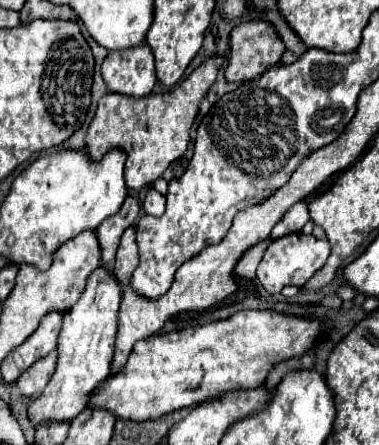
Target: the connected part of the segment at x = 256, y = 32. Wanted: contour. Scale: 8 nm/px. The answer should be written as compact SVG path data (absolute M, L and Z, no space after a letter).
M252 19L246 23L240 23L238 27L232 29L232 41L230 41L230 51L228 51L228 67L226 67L226 79L228 81L244 81L244 79L254 79L262 75L266 69L274 67L280 63L282 55L286 51L284 41L276 33L274 25L262 19Z

